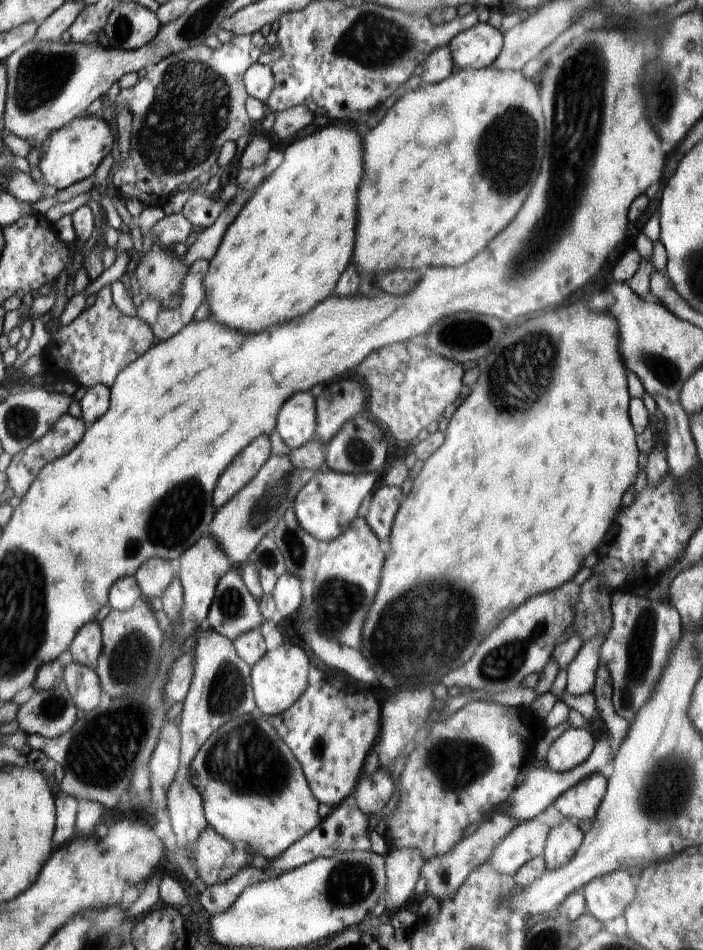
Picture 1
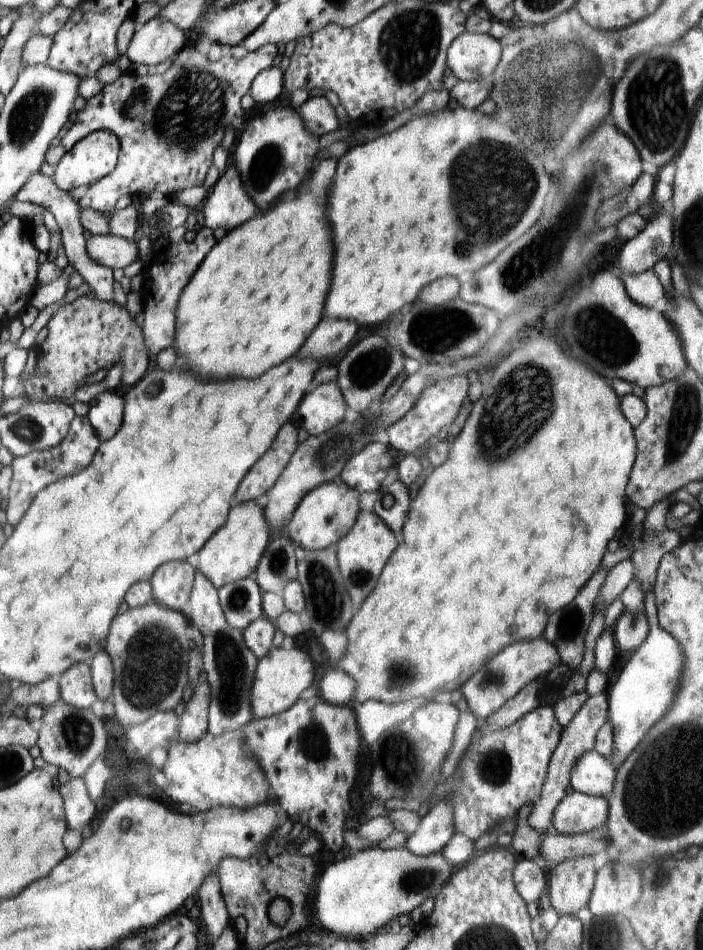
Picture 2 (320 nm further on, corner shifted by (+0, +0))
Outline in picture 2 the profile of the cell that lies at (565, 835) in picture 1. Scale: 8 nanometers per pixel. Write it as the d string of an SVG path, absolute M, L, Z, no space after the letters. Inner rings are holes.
M578 857L553 865L546 872L546 893L559 916L576 916L580 908L588 906L595 881L594 859L592 857Z

